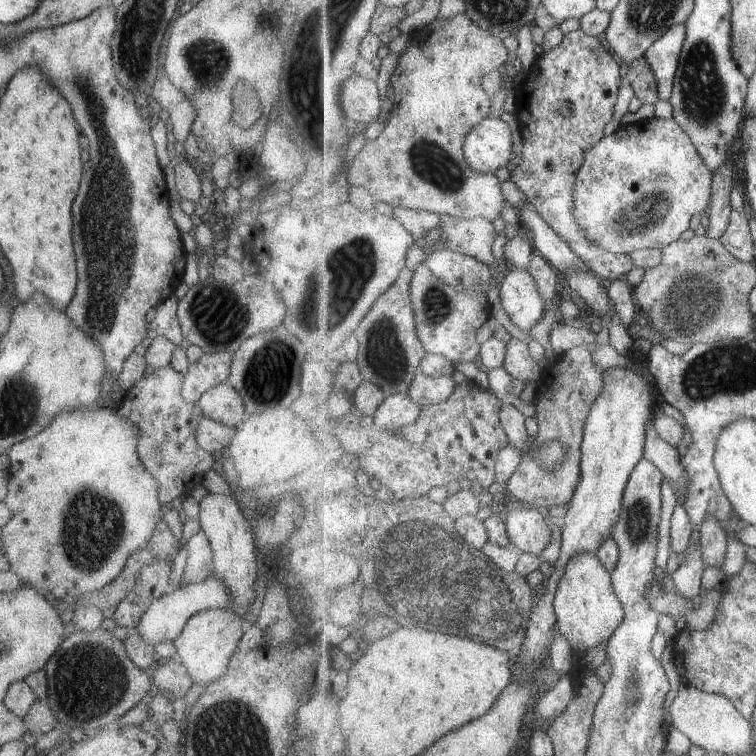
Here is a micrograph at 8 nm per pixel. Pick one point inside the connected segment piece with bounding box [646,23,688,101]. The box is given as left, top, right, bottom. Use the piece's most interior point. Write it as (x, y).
(665, 56)

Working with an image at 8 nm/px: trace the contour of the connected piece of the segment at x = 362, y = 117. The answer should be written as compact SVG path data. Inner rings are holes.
M350 77L343 86L341 101L352 125L380 121L383 113L382 92L375 80Z

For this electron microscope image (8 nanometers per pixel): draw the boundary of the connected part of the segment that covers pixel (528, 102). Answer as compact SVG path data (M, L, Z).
M584 29L565 34L564 42L554 50L545 51L538 59L533 69L527 73L526 80L516 92L517 112L524 149L514 163L512 180L539 213L558 231L567 243L591 266L594 272L608 280L626 278L634 268L638 267L632 255L616 254L593 243L576 216L574 204L574 188L576 178L586 162L587 152L606 137L606 126L612 122L616 104L622 88L622 66L608 52L602 40L590 36Z

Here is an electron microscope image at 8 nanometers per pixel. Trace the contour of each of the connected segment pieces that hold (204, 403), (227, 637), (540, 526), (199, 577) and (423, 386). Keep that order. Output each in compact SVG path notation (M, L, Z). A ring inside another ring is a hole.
M230 382L217 384L207 390L198 403L204 416L235 429L248 416L243 398Z
M208 609L192 615L180 636L173 640L180 659L193 683L206 686L227 673L231 656L239 648L239 642L246 631L246 620L232 609Z
M514 502L507 503L504 510L514 547L541 556L554 540L551 516L546 511Z
M200 529L184 545L188 549L188 559L183 569L182 581L187 584L203 581L213 574L213 550L206 533Z
M420 373L414 379L410 395L420 405L428 406L440 404L452 398L456 392L458 382L452 376L436 377Z

